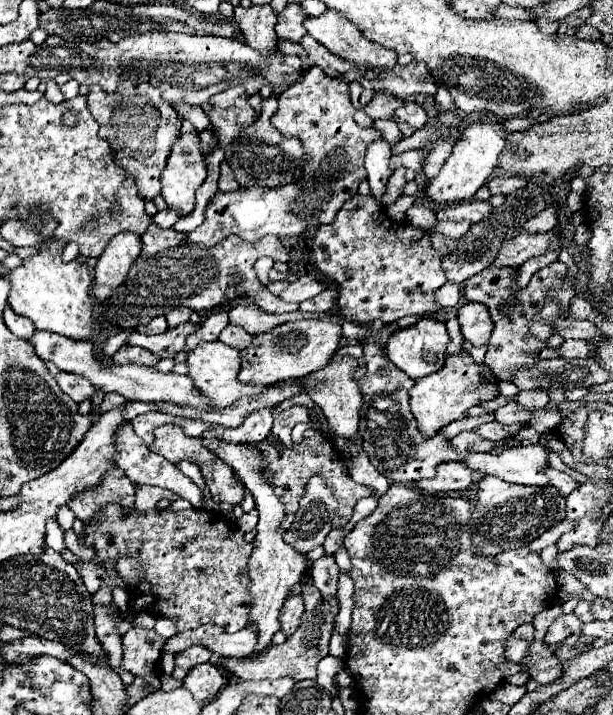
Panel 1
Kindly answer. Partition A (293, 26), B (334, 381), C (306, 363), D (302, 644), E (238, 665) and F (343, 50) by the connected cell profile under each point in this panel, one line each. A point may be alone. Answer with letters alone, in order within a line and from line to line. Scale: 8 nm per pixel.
A
B
C
D E
F

